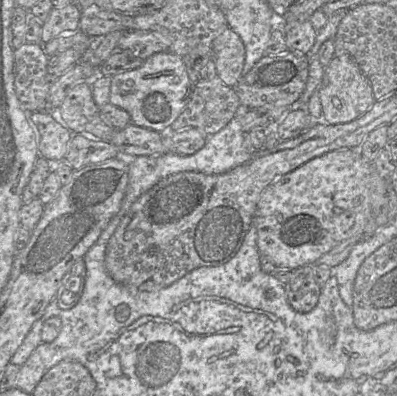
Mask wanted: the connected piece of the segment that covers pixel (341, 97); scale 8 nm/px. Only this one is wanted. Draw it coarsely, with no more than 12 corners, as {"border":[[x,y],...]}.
{"border":[[349,54],[332,58],[318,92],[322,120],[350,122],[376,101]]}

